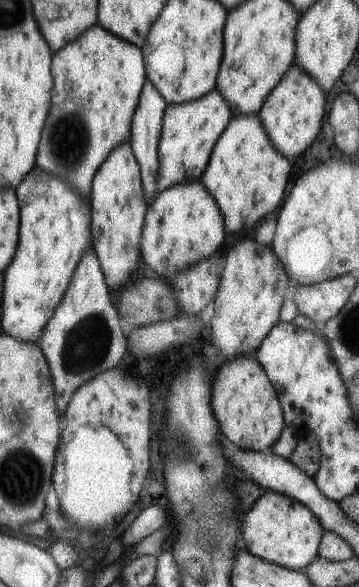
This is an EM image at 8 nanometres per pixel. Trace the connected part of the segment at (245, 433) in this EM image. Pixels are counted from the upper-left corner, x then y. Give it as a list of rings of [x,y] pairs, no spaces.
[[[254,355],[235,357],[219,367],[211,387],[211,409],[225,437],[245,451],[269,449],[286,426],[277,391]]]

